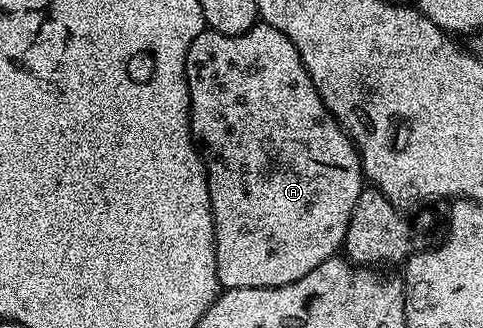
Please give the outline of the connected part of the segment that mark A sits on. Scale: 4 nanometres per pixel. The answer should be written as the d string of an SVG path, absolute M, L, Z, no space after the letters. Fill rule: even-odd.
M260 21L251 29L247 29L247 33L242 35L224 35L218 31L210 31L208 29L201 31L199 37L195 37L195 41L191 41L191 49L187 49L185 85L187 88L187 127L193 136L193 142L196 143L197 149L201 153L202 161L205 162L205 176L209 182L209 196L211 197L211 209L213 210L213 232L215 233L215 269L217 270L218 284L225 289L231 287L278 287L279 285L291 285L291 281L299 281L299 277L307 277L307 273L311 273L311 269L316 269L319 265L323 265L323 261L334 258L342 250L345 234L347 233L347 225L351 221L351 209L355 209L355 201L359 201L359 193L363 190L361 158L357 152L357 147L353 144L353 140L342 129L341 124L329 114L324 101L319 97L317 86L311 81L311 77L303 65L301 54L295 49L295 45L291 45L289 38L283 33L279 33L279 29L275 29L271 25Z

